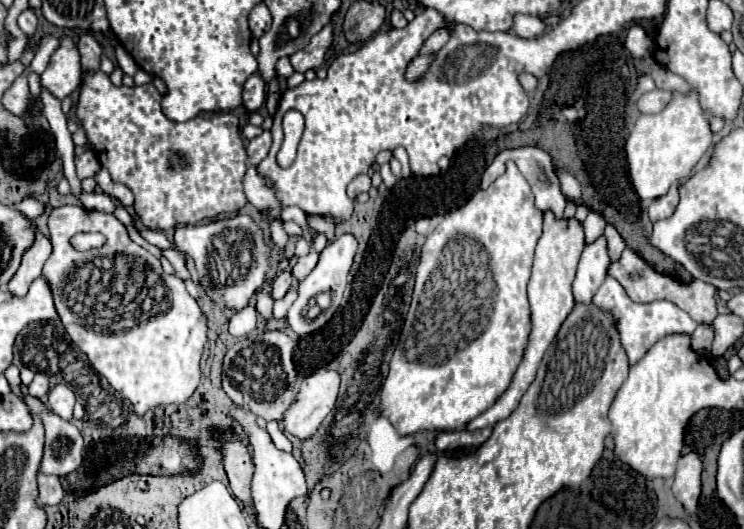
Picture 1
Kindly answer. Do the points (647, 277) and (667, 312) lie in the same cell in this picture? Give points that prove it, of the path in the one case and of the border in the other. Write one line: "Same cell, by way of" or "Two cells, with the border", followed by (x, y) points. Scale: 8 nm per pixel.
Two cells, with the border (621, 284), (626, 289), (628, 296), (638, 304), (668, 300), (668, 302), (673, 302), (682, 310), (685, 310), (694, 320)

